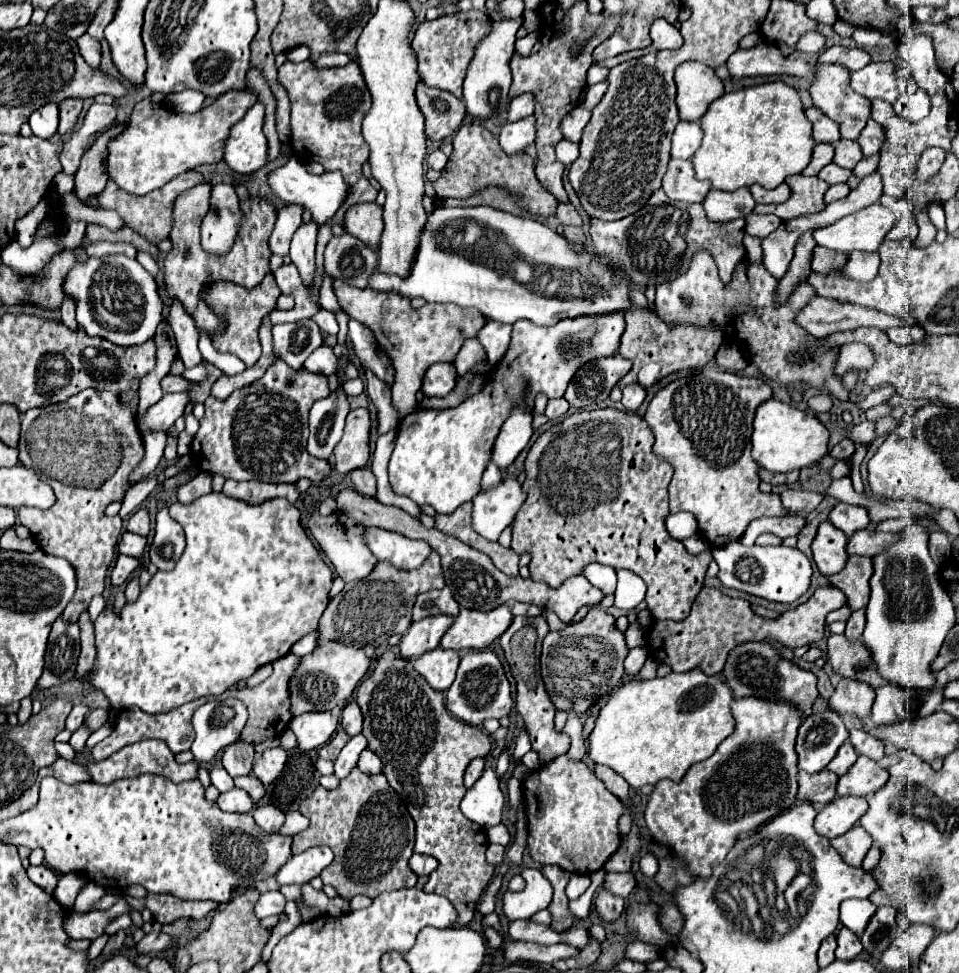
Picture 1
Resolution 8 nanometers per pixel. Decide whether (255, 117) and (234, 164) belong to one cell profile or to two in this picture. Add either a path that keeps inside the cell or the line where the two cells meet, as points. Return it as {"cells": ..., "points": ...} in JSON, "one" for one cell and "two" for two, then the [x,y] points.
{"cells":"one","points":[[238,143],[233,150]]}

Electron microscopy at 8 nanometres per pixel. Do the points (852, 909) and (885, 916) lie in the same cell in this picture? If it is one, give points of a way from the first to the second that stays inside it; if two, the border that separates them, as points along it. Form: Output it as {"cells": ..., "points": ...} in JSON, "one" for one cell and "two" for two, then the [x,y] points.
{"cells":"two","points":[[860,937],[863,935],[869,920],[875,915],[878,907]]}

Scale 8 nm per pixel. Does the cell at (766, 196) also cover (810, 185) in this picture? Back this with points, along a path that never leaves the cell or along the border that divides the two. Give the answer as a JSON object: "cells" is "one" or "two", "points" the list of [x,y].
{"cells":"two","points":[[756,203],[782,204],[783,202],[789,200],[791,195],[791,187],[785,182]]}

